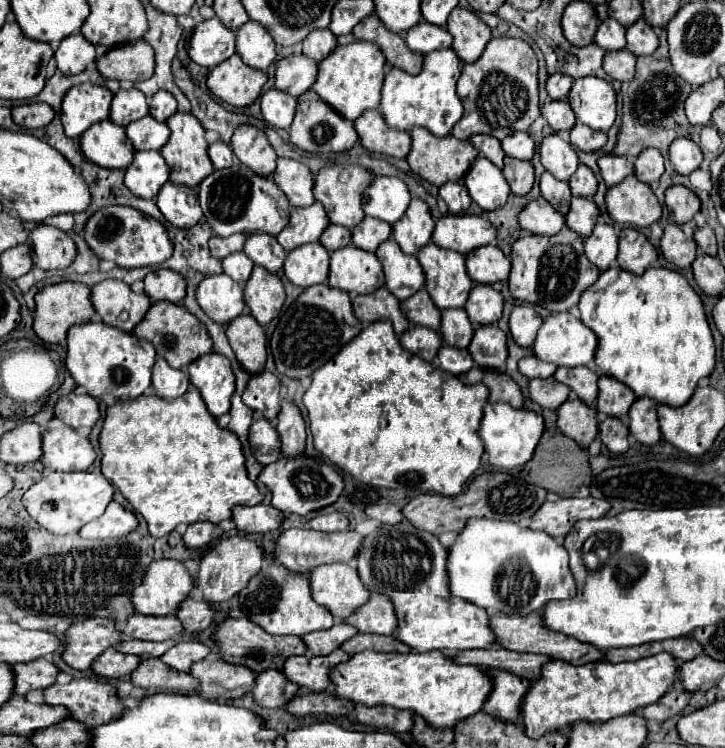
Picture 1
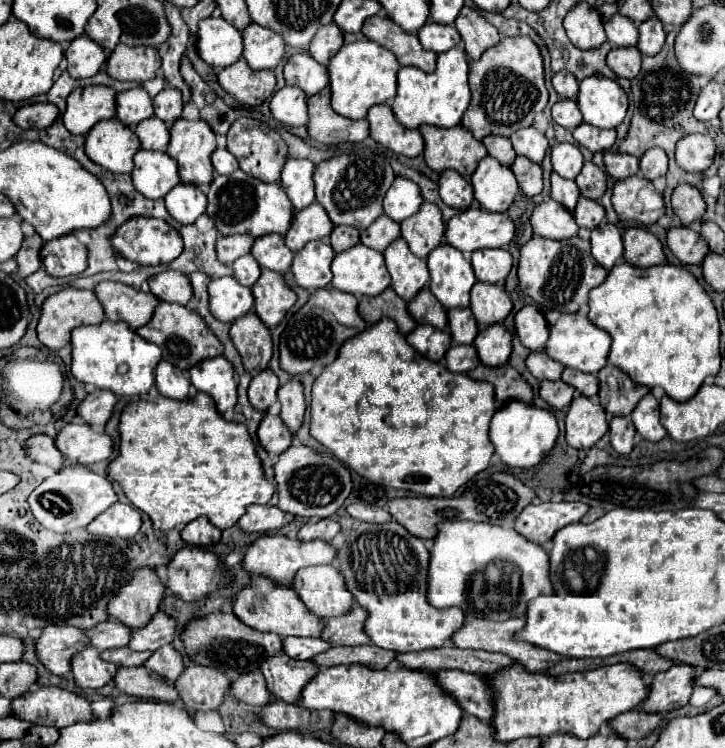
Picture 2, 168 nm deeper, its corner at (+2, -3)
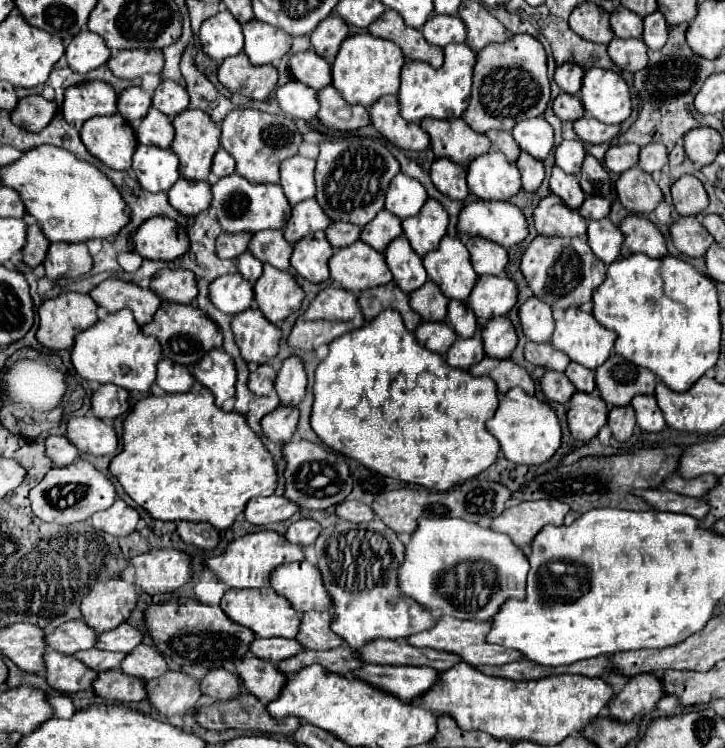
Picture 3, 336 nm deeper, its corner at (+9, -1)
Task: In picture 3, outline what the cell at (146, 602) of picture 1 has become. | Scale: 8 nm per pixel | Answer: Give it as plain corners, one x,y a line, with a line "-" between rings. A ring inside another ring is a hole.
122,578
96,582
96,586
92,586
92,590
82,598
82,620
96,630
96,634
112,630
128,620
136,606
136,598
136,586
124,582

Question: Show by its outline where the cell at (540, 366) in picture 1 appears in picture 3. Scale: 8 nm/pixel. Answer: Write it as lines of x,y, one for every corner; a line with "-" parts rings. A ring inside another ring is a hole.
528,342
526,350
524,350
524,356
534,366
544,366
546,370
556,370
556,372
564,372
566,366
570,364
570,358
562,350
554,348
552,344

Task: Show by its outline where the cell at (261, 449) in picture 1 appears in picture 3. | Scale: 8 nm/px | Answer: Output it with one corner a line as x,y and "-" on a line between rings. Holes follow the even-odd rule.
278,406
262,418
262,428
272,442
292,440
298,426
300,410
296,406

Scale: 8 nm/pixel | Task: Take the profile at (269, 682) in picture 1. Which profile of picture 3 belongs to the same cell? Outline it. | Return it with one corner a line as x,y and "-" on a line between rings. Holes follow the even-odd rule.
214,668
208,670
206,676
200,680
200,690
202,694
212,696
216,700
228,700
238,696
240,680
236,678
234,672
228,672
224,668

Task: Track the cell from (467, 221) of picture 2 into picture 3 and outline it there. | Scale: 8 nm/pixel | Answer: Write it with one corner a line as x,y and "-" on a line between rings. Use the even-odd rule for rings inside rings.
476,200
460,212
458,230
460,236
482,236
510,248
528,236
528,222
524,212
510,202

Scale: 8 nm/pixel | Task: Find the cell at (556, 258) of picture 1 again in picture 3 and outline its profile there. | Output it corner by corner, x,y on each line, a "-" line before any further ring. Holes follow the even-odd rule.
534,238
522,256
520,270
534,296
548,302
554,310
588,304
592,300
592,292
606,278
604,262
592,254
590,246
582,238

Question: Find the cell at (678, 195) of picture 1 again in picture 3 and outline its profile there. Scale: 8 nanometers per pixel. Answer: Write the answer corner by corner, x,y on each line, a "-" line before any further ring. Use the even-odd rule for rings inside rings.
682,176
672,186
672,200
680,216
698,214
708,206
708,194
702,182
694,176

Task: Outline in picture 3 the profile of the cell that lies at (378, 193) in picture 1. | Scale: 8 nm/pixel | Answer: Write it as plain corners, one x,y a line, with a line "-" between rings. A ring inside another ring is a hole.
400,172
390,182
390,188
386,194
386,208
404,220
404,218
416,216
426,200
428,200
428,194
424,186
416,178
410,178

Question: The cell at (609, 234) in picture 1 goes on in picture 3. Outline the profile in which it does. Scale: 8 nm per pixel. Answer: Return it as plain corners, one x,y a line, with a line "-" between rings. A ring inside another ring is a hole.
610,218
594,220
588,224
588,244
590,244
592,252
606,266
610,266
620,256
622,242
624,242
624,236
618,230
618,226
614,226
610,222

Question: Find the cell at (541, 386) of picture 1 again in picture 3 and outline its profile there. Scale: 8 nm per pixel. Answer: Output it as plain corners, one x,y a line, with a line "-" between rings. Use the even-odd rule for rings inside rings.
548,370
542,376
542,390
550,402
568,402
572,394
576,392
574,384
564,376
564,372
552,372

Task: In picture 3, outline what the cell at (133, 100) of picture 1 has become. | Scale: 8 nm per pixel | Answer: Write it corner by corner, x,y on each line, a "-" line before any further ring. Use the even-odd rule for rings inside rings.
130,86
118,96
118,114
126,122
130,122
132,128
140,126
136,122
140,122
148,114
150,106
152,106
152,96
140,86

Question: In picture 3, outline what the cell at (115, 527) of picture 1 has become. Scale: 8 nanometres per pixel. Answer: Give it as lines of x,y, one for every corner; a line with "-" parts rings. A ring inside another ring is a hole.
116,500
108,510
104,512
96,512
92,516
92,526
96,526
98,530
104,530
106,534
112,536
128,536
136,530
140,516
136,512
136,508
128,506
124,500

